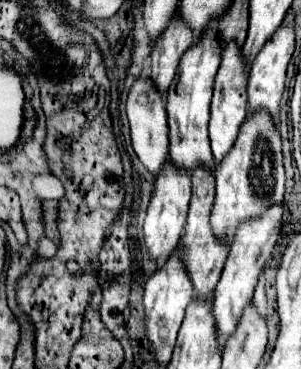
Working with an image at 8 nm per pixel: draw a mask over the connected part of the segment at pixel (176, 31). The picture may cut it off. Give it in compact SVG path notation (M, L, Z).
M174 16L150 54L150 80L162 96L166 96L176 76L180 58L192 46L192 42L192 30L188 30L188 26Z

